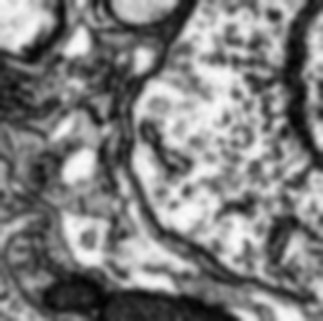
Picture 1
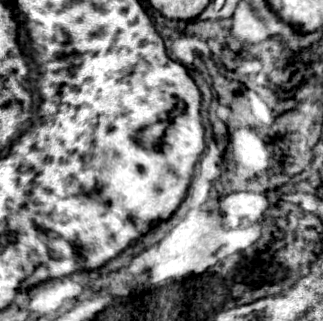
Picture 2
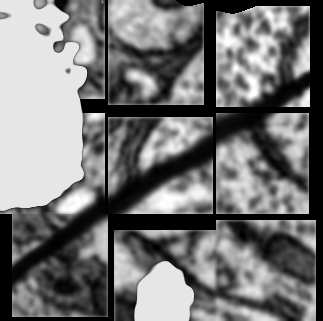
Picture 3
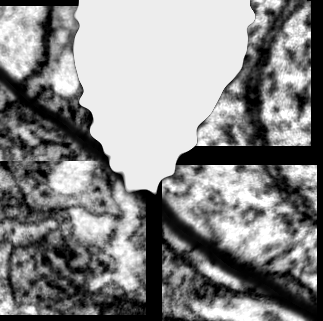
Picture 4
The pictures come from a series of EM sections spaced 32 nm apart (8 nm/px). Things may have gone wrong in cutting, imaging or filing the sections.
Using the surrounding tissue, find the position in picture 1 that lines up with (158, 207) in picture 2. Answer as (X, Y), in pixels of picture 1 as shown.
(173, 221)

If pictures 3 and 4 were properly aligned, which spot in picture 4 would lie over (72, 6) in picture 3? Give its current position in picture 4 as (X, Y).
(61, 36)

